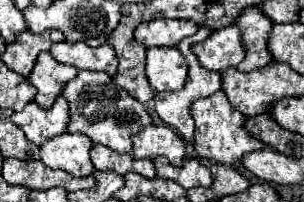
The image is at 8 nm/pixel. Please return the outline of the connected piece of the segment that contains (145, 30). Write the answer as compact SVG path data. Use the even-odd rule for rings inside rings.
M151 20L143 22L135 30L135 38L139 44L151 46L177 46L183 38L193 36L197 32L197 24L191 20Z

